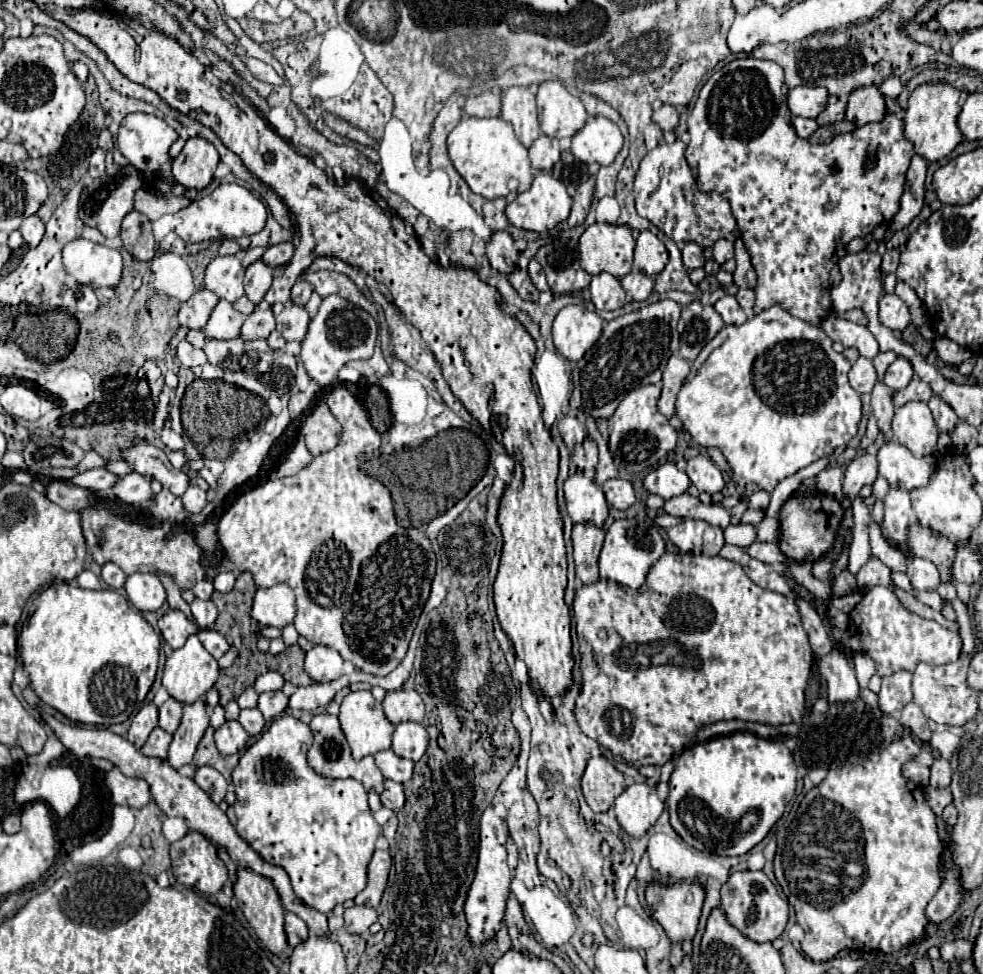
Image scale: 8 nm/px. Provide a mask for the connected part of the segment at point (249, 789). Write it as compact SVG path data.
M281 716L271 722L267 732L251 744L239 758L233 770L235 786L235 814L237 834L269 864L281 866L291 880L293 892L311 908L327 914L337 904L355 898L367 886L367 866L371 862L375 840L381 834L381 826L375 822L373 812L367 804L367 790L361 782L331 780L319 776L307 764L307 750L313 744L313 732L309 724L295 716Z

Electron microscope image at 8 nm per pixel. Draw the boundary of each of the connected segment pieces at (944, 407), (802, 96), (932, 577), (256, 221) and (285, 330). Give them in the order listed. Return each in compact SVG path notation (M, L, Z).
M933 394L931 400L927 402L927 406L929 406L929 410L933 412L933 418L935 418L939 430L943 430L943 432L951 432L951 430L955 428L955 424L959 422L959 418L955 416L953 408L951 408L943 398L939 398L939 396Z
M795 86L787 94L789 110L795 116L817 118L827 104L827 88L821 86Z
M909 558L907 564L907 576L911 580L911 586L915 590L929 590L935 592L941 584L941 576L939 570L935 568L933 562L925 560L925 558Z
M221 184L209 196L199 198L199 202L193 202L191 206L179 210L175 216L179 218L179 224L175 226L177 236L187 244L197 244L217 238L223 240L223 238L241 238L257 234L265 226L267 208L251 190L239 184Z
M287 304L279 314L277 314L277 330L285 340L297 340L301 342L309 324L309 314L305 306L297 304Z

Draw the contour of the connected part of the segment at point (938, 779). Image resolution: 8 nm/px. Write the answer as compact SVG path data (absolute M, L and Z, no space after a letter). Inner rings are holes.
M937 758L931 766L931 786L933 788L947 788L951 784L951 764L945 758Z

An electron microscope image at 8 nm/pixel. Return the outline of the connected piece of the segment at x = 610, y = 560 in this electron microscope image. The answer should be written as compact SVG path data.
M615 520L607 528L607 536L599 556L599 574L601 578L619 582L627 588L641 588L645 582L645 574L651 564L665 552L665 540L659 528L647 520Z

